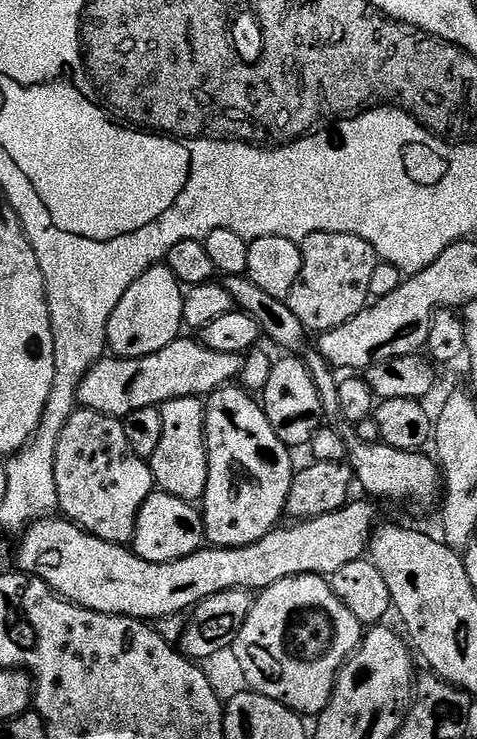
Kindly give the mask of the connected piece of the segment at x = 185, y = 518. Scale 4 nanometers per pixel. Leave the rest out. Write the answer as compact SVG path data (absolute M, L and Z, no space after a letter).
M154 490L138 510L136 529L130 545L138 558L146 562L172 564L205 547L206 533L201 509L195 503Z

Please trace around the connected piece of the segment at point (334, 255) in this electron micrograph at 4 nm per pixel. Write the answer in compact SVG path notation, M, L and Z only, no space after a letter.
M310 234L300 244L302 268L286 303L309 333L329 332L354 318L370 303L370 277L378 263L376 251L354 234Z

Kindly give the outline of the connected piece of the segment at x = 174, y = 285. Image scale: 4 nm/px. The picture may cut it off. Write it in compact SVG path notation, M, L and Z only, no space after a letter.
M167 263L153 264L134 281L122 294L122 302L114 310L108 323L108 348L113 357L125 360L126 358L142 358L146 354L154 354L170 342L181 339L180 328L184 323L184 294L185 289L180 279L171 270Z

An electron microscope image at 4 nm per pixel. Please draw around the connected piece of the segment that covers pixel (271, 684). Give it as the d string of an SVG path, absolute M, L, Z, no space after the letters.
M291 576L282 582L274 582L274 586L263 589L253 599L252 609L246 618L246 622L242 626L242 630L236 635L234 649L237 654L239 665L246 676L246 682L249 689L254 692L261 692L266 698L274 698L278 702L282 702L287 708L291 708L294 712L299 712L301 717L311 718L319 717L324 707L330 702L332 697L332 687L336 684L336 675L340 673L340 668L345 660L356 651L356 647L362 639L362 625L358 622L358 618L354 618L354 614L350 614L350 610L346 610L346 606L342 606L342 602L332 589L331 583L323 576Z

